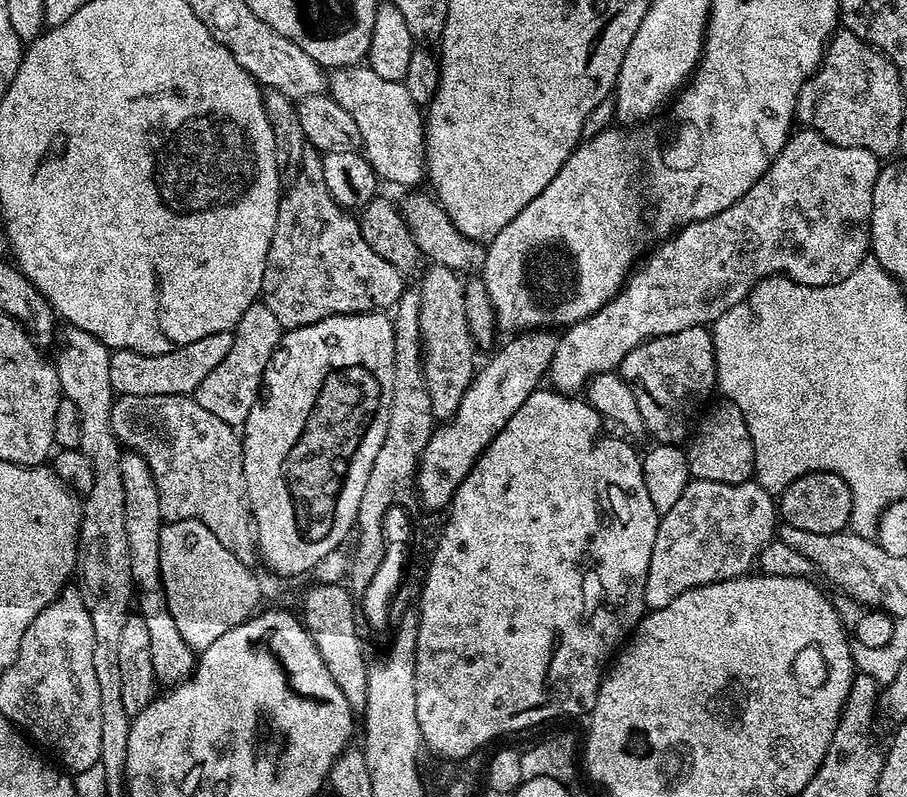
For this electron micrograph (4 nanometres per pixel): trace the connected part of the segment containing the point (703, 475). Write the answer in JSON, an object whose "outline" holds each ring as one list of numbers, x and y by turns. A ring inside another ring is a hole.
{"outline":[[725,400,719,403,707,409,706,418,701,420,690,446,687,445,688,473,695,480,744,484,755,473,753,440,741,410]]}

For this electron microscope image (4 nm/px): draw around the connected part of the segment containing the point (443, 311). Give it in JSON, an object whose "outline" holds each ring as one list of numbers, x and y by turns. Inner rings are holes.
{"outline":[[429,263,427,267,424,281,418,285,424,381,430,394,433,417,447,418,456,413,458,402,462,402,462,394,466,394,478,363,476,348,472,345,472,328,468,325,468,300,464,297,461,275,441,264]]}

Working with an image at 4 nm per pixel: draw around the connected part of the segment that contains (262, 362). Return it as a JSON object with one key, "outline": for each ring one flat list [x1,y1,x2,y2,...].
{"outline":[[262,302,251,304,245,312,240,313,226,358,222,358,222,362,218,362,218,366,214,366,214,370,210,370,210,374,206,374,206,378,202,378,196,387,196,404,214,414,214,418,222,418,234,430,239,429,260,397,268,363,281,343,282,329,278,318,274,318,274,314]]}

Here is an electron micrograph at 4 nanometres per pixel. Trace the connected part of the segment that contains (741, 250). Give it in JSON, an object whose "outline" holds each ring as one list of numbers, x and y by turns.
{"outline":[[796,130,791,133,788,143,776,155,776,161,768,167,766,174,762,174,762,178,758,178,756,185,750,188,747,194,741,196,738,202,734,202,734,206,730,206,726,210,722,210,705,220,696,220,692,224,686,224,671,238,665,239,661,243,665,244,649,258,648,265,641,272,639,270,633,271,629,275,624,287,608,303,603,304,599,312,594,313,592,316,587,316,585,320,579,320,565,331,568,333,564,337,562,335,559,337,556,349,554,350,554,358,550,362,546,373,547,383,552,383,556,387,553,389,557,393,576,394,576,391,580,387,581,391,593,377,602,375,604,372,619,369,620,363,624,361,628,352,637,348,639,344,645,344,646,341,652,340,656,336,673,336,687,328,699,328,701,326,711,325,719,316,726,314,726,310,730,310,730,306,734,306,738,302,745,300,748,297,748,291,758,281,765,280,767,276,783,274,789,280,794,281,795,284,805,284,806,286,814,286,817,288,818,286,826,286,827,284,834,283,836,280,846,278,860,265,861,260,865,259,866,253,870,248,874,186,876,185,876,180,882,174,882,168,880,168,881,161,873,152,865,148,838,146,829,142,829,140,825,140,818,132,811,130,800,131,804,132]]}

